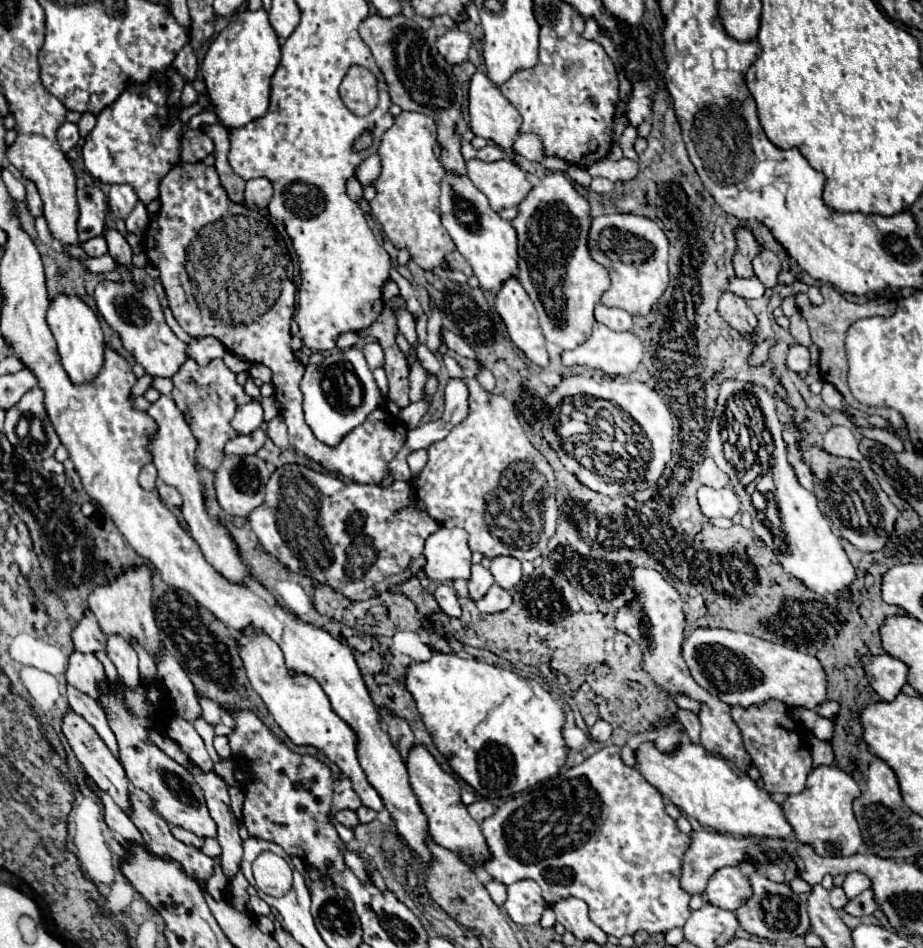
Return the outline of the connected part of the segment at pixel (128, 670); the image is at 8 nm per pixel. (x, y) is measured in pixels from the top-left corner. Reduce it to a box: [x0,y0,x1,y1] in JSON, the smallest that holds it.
[105,634,141,686]

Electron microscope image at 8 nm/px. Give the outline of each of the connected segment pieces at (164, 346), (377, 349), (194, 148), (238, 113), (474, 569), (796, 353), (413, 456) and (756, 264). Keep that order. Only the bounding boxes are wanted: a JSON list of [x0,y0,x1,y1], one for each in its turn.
[[93,280,185,378],[361,342,383,370],[181,130,213,162],[201,8,281,130],[467,564,493,600],[787,344,811,372],[407,450,427,478],[753,248,781,288]]

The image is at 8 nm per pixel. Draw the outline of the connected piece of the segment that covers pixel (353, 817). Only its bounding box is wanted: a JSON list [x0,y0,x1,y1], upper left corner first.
[335,810,359,828]

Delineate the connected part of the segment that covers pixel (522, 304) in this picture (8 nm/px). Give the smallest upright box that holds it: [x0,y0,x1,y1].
[495,278,549,366]

